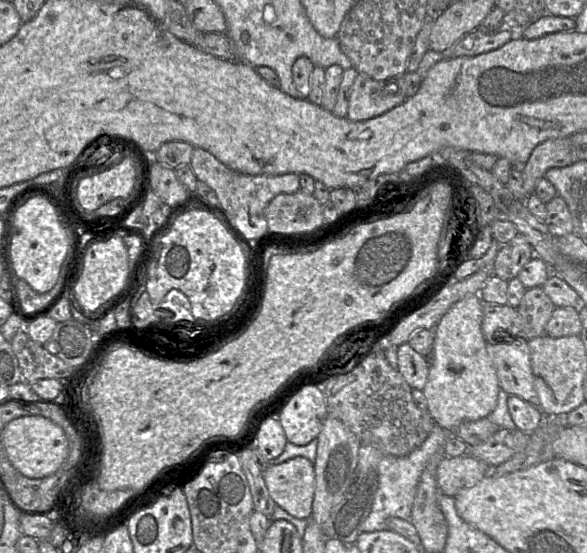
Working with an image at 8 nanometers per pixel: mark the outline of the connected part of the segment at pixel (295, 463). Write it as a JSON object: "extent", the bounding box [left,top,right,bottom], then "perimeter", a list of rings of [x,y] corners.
{"extent":[263,456,315,519],"perimeter":[[[302,456],[270,465],[263,473],[277,506],[299,519],[310,519],[315,492],[313,463]]]}

